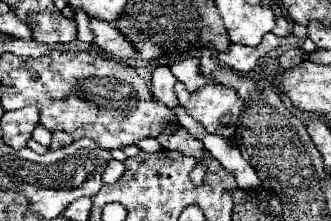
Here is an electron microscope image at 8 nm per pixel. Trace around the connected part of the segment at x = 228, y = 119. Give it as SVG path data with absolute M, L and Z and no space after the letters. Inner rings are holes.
M178 82L174 86L174 92L180 106L184 106L186 112L192 114L208 132L220 134L224 138L234 136L238 128L242 98L238 98L232 88L210 84L200 92L190 94L184 84Z

